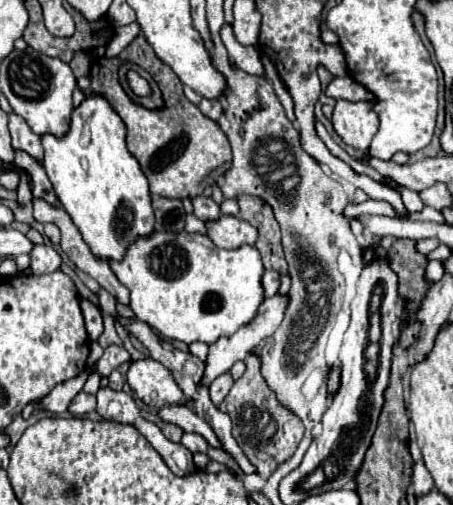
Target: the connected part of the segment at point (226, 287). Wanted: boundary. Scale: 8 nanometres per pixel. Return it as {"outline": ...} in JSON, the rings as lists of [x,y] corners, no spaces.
{"outline":[[[151,231],[129,245],[123,261],[109,261],[109,267],[117,279],[131,291],[131,309],[137,319],[145,321],[149,327],[157,329],[167,339],[177,339],[185,343],[203,341],[211,345],[221,335],[233,335],[241,325],[249,323],[257,307],[263,301],[263,263],[261,255],[253,245],[241,245],[237,249],[221,249],[207,235],[201,233],[171,233],[171,231]]]}

